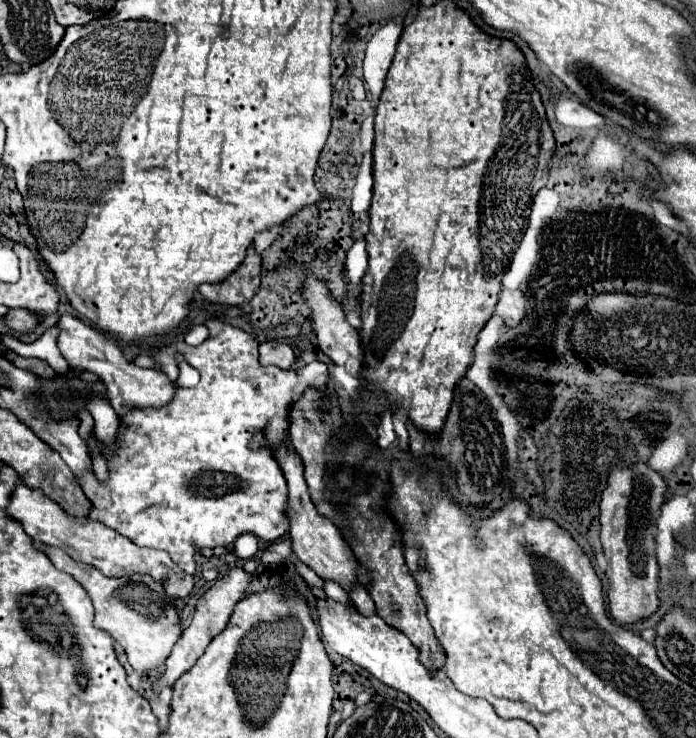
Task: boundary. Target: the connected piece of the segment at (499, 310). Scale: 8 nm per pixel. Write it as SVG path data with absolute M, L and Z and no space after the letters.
M502 289L494 313L496 313L498 317L502 317L502 321L504 321L508 327L518 325L518 321L526 315L526 299L524 299L522 291Z

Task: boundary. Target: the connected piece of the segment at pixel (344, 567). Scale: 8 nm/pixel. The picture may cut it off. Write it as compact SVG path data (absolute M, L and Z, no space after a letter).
M288 443L276 445L272 453L274 453L272 457L282 467L282 473L288 483L288 505L284 511L290 521L288 537L292 541L292 551L296 553L296 557L302 563L306 563L310 569L314 569L318 577L322 577L322 579L330 577L330 579L338 581L344 589L352 587L356 583L356 561L354 561L348 545L340 537L336 525L316 511L316 505L308 493L308 485L302 475L302 459L298 457L298 453L294 453L294 449Z

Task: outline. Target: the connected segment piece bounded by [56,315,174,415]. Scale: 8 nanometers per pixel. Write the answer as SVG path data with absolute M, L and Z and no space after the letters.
M62 315L56 323L60 327L58 335L58 349L64 355L64 359L70 363L70 367L82 365L86 371L96 373L106 383L108 399L118 415L126 415L134 407L150 407L150 405L166 405L166 401L174 393L174 383L168 381L168 377L154 369L140 369L132 363L128 363L122 355L122 351L116 347L112 337L104 337L104 333L98 333L90 325L82 323L80 319L72 315Z

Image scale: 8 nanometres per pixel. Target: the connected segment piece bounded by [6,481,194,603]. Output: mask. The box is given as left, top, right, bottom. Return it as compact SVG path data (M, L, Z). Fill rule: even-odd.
M18 481L14 487L14 493L10 495L10 505L6 507L6 513L10 519L18 521L22 529L34 537L36 541L44 541L50 547L60 547L66 551L72 559L96 567L100 573L106 577L126 577L126 575L150 575L154 581L158 581L170 601L186 599L192 589L194 589L194 577L184 573L166 551L156 551L156 549L146 549L130 543L130 539L124 539L120 533L114 529L90 521L90 519L76 519L70 517L58 503L54 503L50 497L46 497L38 489L30 489L24 485L24 481Z

